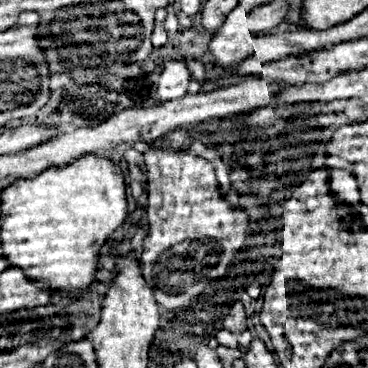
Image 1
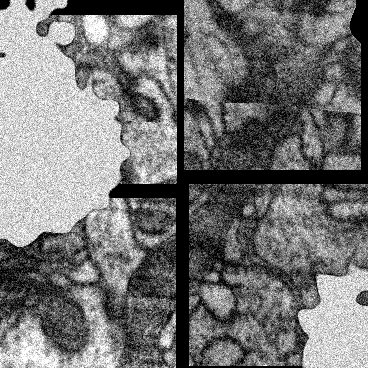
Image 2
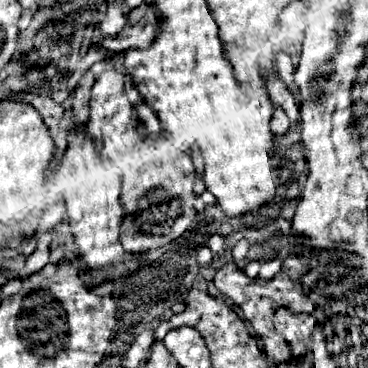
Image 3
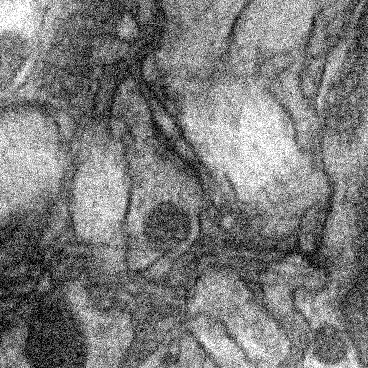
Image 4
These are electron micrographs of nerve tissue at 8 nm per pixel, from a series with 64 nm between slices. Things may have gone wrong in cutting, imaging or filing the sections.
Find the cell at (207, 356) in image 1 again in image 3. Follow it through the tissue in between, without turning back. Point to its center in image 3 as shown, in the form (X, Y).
(185, 345)

